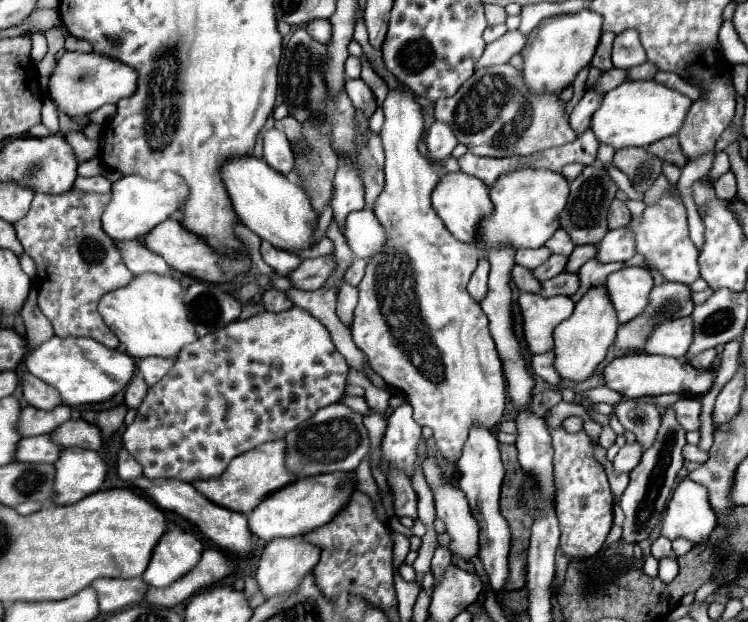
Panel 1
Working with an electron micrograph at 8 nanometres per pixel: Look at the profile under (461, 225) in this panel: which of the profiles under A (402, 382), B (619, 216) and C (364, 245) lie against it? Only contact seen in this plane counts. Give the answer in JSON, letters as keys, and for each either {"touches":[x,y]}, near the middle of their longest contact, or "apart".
{"A":{"touches":[443,222]},"B":"apart","C":"apart"}

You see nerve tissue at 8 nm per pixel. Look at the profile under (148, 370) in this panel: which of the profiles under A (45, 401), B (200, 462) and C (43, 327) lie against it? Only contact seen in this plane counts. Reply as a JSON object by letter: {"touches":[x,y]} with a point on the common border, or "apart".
{"A":"apart","B":{"touches":[164,375]},"C":"apart"}

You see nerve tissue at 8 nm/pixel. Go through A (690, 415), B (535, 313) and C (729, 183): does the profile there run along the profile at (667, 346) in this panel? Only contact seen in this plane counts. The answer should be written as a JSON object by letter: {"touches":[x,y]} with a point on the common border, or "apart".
{"A":"apart","B":"apart","C":"apart"}

